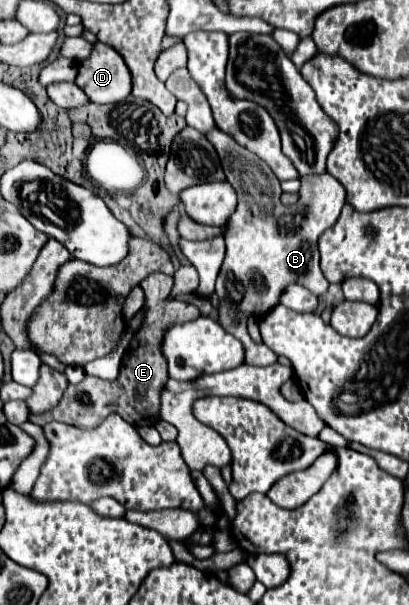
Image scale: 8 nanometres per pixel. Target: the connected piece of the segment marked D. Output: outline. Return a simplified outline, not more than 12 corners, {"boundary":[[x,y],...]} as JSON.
{"boundary":[[95,42],[75,84],[95,104],[131,94],[129,68]]}

